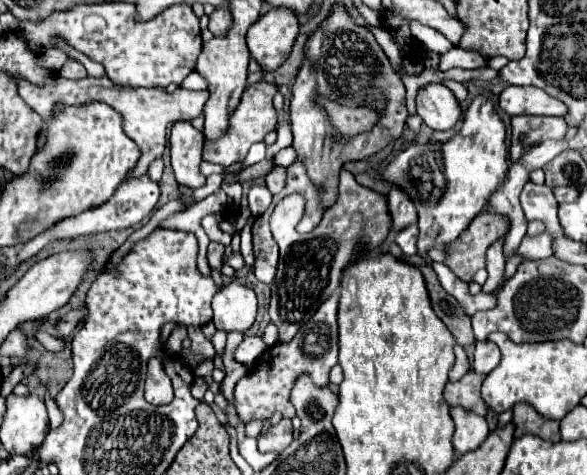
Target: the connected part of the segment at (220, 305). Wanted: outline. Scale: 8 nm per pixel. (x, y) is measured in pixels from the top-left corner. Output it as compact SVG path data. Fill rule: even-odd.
M232 280L212 300L214 318L218 330L246 332L256 318L256 294L252 288Z

